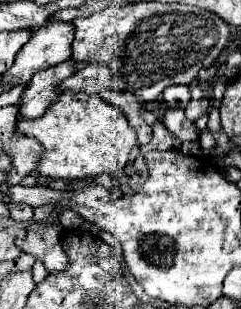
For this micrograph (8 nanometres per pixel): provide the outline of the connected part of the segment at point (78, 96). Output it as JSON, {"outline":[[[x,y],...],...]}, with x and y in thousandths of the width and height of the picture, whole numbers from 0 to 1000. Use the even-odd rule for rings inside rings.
{"outline":[[[266,294],[249,320],[224,340],[207,340],[166,385],[83,385],[75,424],[158,450],[166,469],[191,482],[149,553],[216,579],[357,579],[398,573],[415,560],[456,560],[490,579],[515,560],[548,476],[564,469],[564,424],[531,405],[523,372],[440,320],[407,307],[357,307],[349,294]]]}

